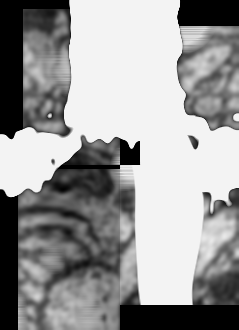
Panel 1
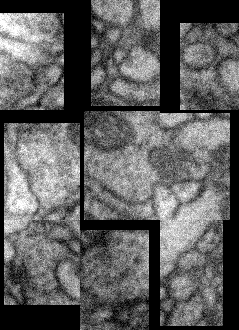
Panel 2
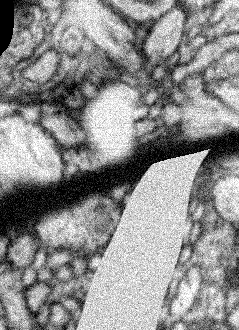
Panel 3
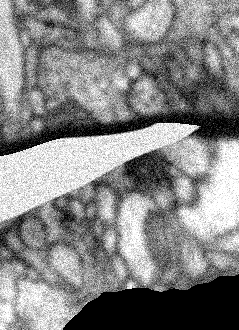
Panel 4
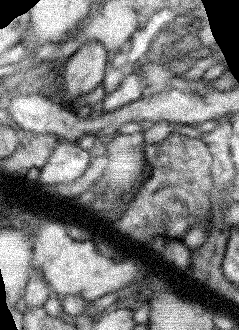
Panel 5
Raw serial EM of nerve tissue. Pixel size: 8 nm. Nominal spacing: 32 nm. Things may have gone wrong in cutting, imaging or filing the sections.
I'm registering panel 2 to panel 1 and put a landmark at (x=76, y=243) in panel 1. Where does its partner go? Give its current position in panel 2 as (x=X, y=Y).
(x=98, y=202)

